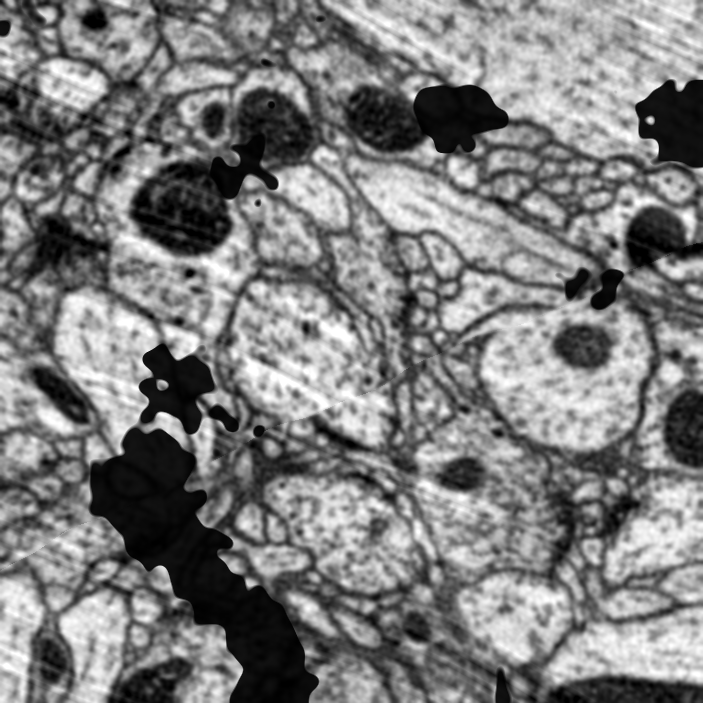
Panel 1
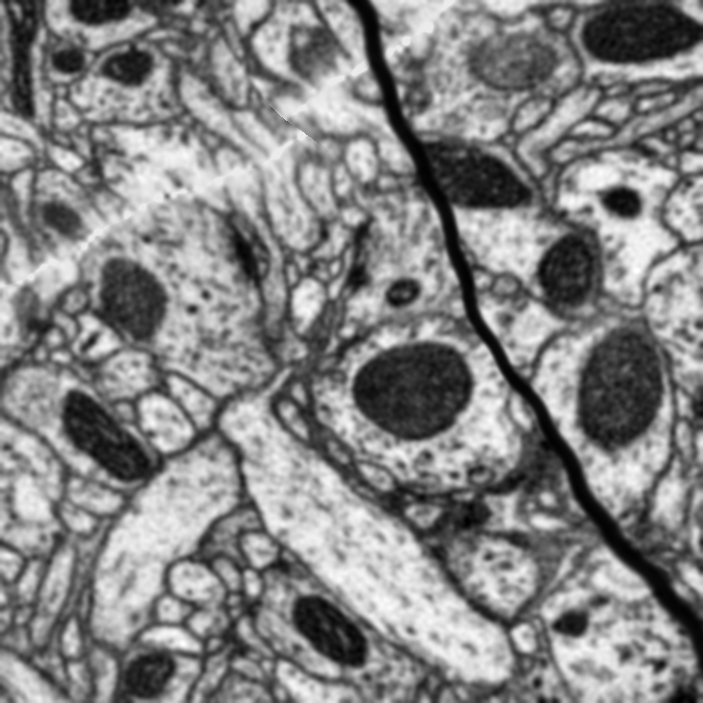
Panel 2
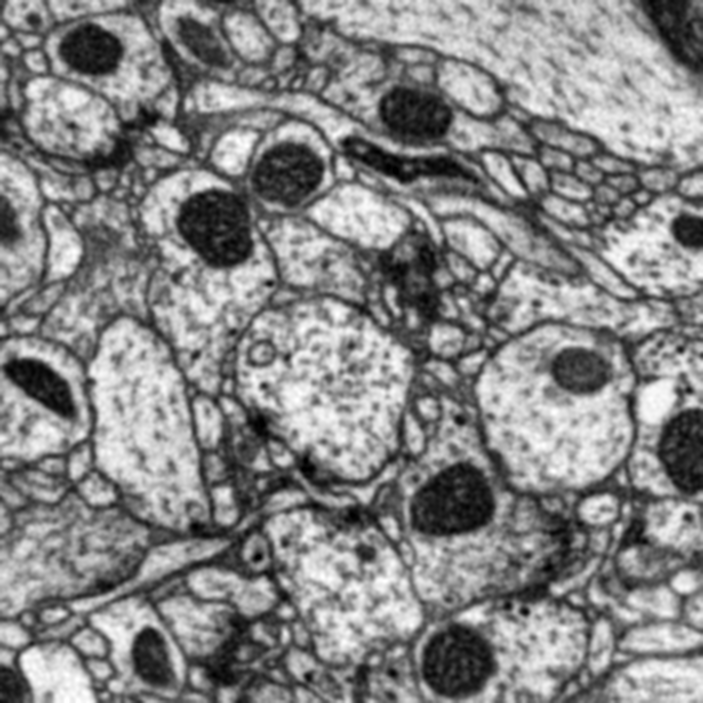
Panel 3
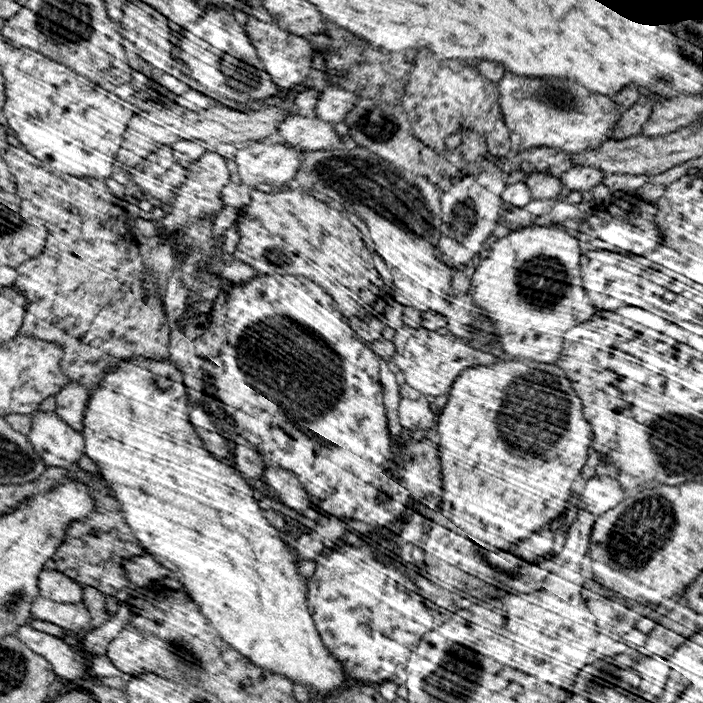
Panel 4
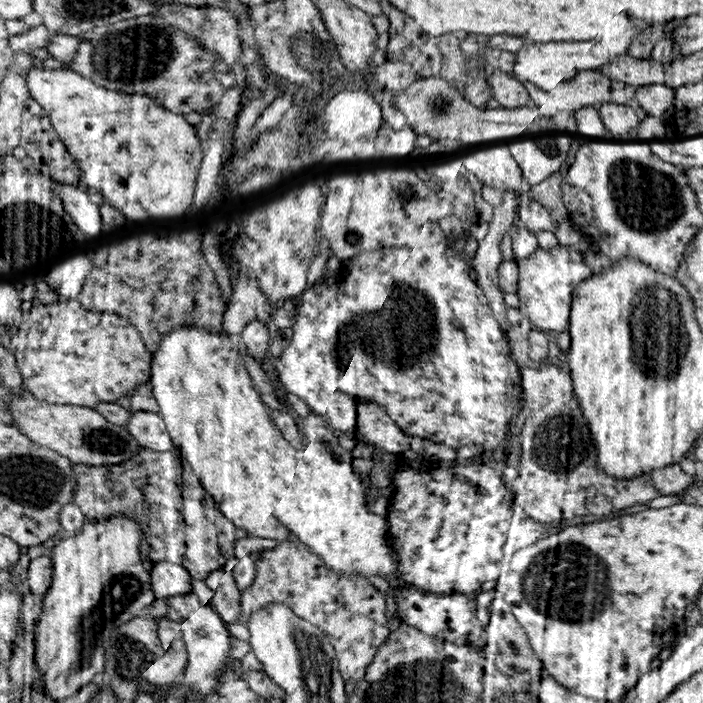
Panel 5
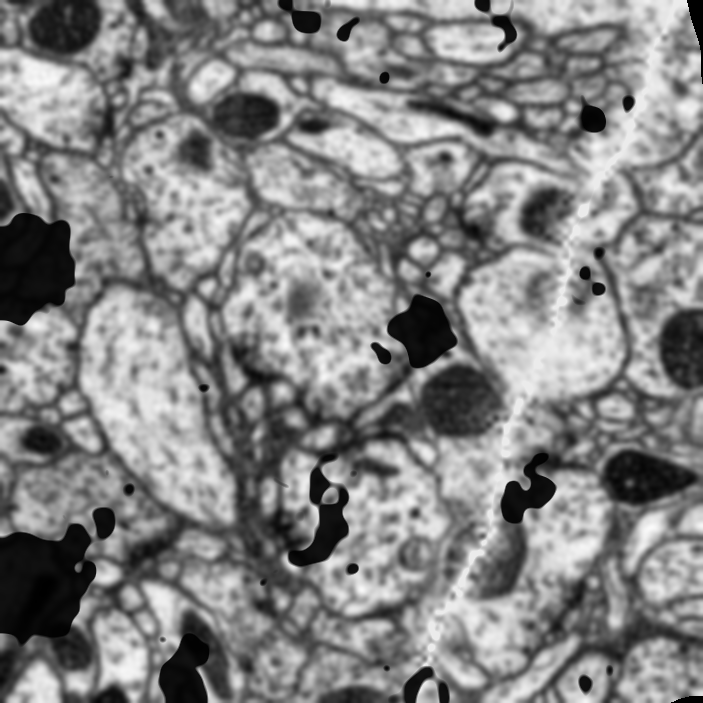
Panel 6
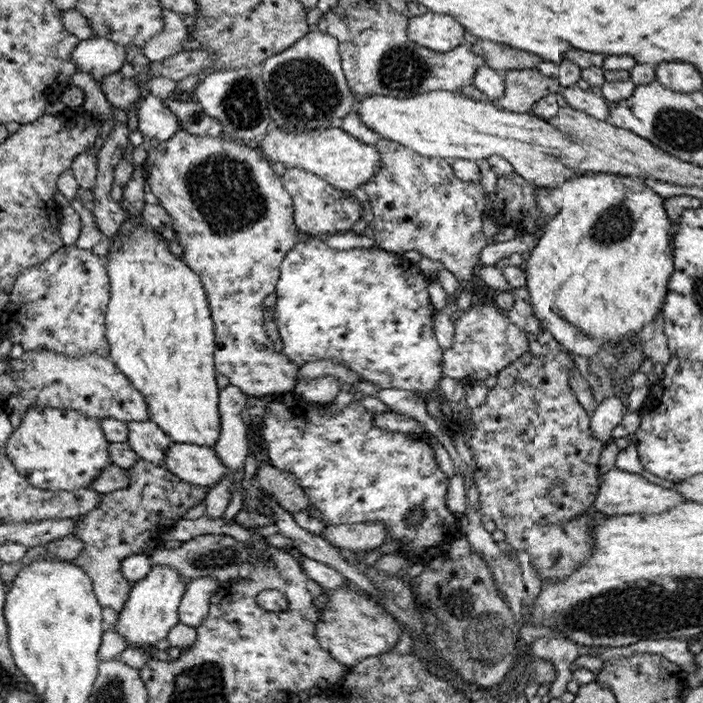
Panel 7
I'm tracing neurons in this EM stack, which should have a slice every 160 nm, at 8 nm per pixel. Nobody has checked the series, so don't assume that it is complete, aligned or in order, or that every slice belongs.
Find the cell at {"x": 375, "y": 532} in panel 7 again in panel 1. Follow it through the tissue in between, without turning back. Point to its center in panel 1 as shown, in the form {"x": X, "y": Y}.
{"x": 271, "y": 561}

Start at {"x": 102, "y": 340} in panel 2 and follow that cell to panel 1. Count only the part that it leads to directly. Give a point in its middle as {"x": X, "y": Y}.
{"x": 17, "y": 234}

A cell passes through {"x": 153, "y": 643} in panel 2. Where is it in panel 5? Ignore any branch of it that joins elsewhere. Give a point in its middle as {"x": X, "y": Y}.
{"x": 207, "y": 639}

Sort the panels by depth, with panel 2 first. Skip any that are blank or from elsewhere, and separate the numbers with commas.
2, 4, 5, 6, 3, 1, 7

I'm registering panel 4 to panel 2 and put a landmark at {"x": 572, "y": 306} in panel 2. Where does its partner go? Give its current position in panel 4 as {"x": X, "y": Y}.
{"x": 489, "y": 357}

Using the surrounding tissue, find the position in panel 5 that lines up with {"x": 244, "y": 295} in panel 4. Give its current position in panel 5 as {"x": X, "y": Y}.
{"x": 326, "y": 299}

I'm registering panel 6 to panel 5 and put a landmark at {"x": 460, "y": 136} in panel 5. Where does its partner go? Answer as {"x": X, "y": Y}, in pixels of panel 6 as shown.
{"x": 367, "y": 98}

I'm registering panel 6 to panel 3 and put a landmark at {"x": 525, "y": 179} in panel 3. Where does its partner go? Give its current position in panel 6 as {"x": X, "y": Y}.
{"x": 506, "y": 102}

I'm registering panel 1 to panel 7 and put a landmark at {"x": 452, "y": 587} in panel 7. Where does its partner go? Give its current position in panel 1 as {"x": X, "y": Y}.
{"x": 405, "y": 607}

